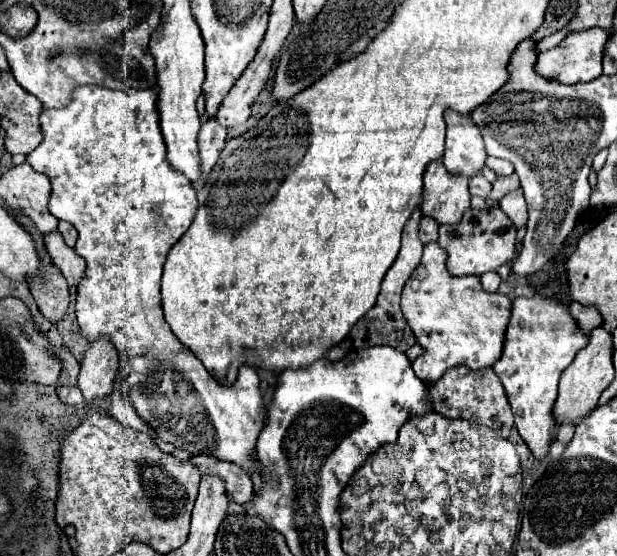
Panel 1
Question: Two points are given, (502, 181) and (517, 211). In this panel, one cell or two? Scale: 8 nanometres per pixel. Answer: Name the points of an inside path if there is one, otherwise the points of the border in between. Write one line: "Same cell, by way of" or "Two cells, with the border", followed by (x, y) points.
Two cells, with the border (500, 201), (501, 198), (504, 198), (504, 195), (509, 194), (509, 192), (521, 189)

